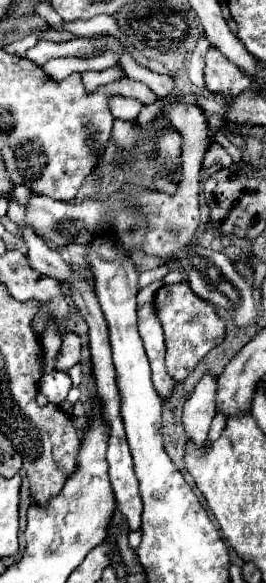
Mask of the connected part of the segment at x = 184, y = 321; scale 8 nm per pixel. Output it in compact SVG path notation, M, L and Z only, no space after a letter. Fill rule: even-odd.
M173 283L161 287L153 299L153 305L165 335L167 371L177 383L183 383L195 371L197 363L223 341L225 323L217 317L215 307L211 309L211 305L197 297L187 283Z

